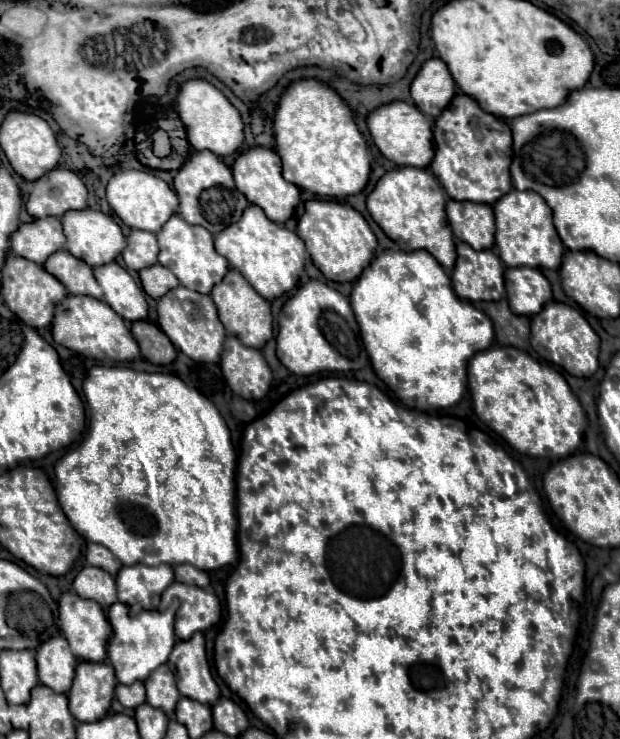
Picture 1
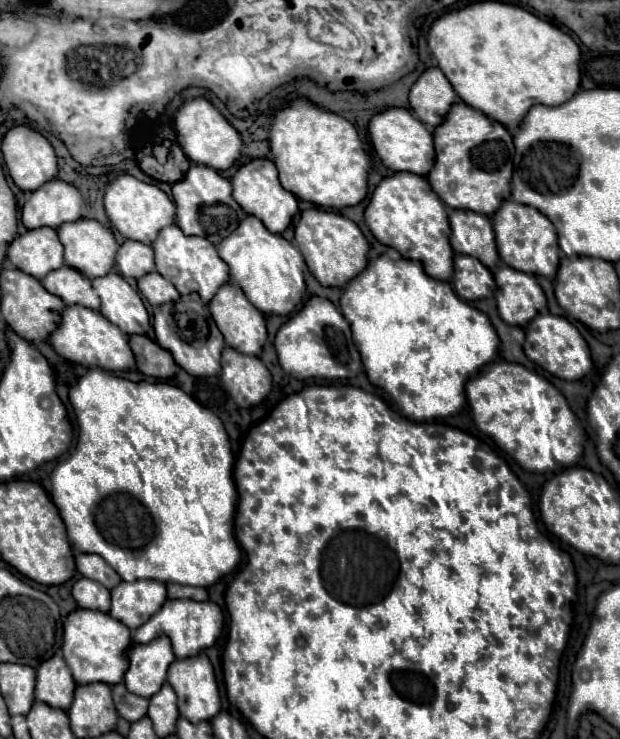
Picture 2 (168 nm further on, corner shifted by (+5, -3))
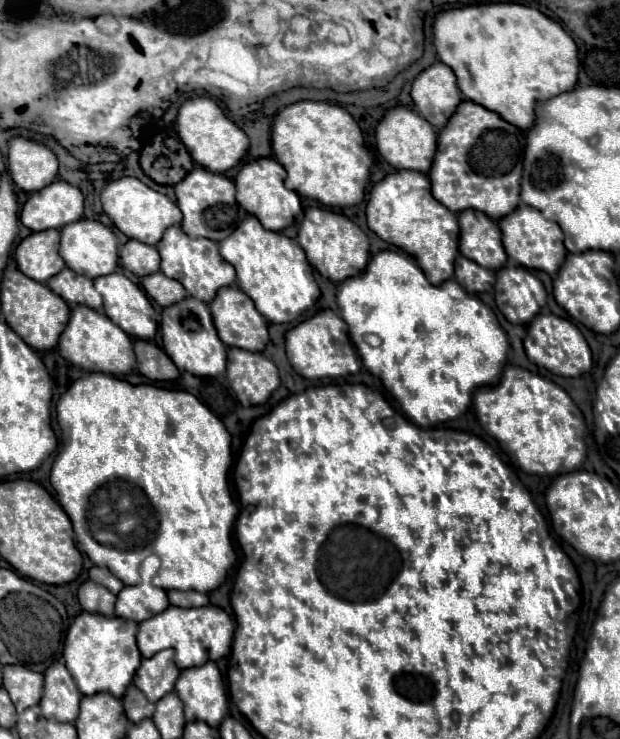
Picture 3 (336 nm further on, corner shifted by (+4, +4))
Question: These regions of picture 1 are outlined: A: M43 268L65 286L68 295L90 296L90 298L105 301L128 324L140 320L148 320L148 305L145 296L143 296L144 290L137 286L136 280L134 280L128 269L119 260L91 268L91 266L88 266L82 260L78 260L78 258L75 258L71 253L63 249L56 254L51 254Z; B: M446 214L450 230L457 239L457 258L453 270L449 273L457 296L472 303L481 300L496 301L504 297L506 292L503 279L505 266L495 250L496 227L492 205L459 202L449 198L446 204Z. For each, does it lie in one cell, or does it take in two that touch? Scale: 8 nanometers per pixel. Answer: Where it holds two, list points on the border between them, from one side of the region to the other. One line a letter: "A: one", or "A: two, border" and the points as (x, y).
A: two, border (94, 268), (92, 272), (101, 289), (102, 299)
B: two, border (457, 240), (465, 241), (475, 249), (494, 249)

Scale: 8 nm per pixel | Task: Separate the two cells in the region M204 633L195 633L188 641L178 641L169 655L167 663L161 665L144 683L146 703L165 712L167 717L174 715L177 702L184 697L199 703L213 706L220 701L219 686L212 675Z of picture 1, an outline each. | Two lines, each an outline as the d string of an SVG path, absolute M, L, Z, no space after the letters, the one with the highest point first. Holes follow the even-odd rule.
M195 633L190 640L176 643L167 664L175 673L182 697L213 706L220 701L220 689L212 675L205 647L204 633Z
M167 663L161 665L144 683L146 703L165 712L167 717L174 715L177 702L182 698L176 684L175 673Z

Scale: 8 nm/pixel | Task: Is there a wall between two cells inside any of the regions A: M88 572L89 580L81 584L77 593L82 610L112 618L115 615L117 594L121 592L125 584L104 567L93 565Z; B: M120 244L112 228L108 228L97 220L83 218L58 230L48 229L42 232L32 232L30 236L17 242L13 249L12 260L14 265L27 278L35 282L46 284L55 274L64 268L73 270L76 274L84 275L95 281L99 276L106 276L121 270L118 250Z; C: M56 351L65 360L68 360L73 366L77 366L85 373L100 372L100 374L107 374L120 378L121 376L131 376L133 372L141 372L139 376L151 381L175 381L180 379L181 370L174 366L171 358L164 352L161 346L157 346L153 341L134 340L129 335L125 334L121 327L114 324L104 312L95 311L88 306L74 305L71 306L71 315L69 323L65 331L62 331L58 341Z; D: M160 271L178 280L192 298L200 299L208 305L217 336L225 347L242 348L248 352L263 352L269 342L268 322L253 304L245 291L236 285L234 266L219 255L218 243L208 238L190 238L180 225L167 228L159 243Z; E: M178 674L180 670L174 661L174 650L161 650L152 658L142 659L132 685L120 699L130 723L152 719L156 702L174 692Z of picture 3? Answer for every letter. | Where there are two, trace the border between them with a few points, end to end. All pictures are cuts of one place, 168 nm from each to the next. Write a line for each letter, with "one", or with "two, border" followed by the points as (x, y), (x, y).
A: two, border (89, 579), (103, 585), (116, 595)
B: two, border (60, 231), (57, 251), (66, 266)
C: two, border (134, 340), (133, 352), (136, 370)
D: two, border (235, 285), (224, 285), (221, 287), (208, 305)
E: two, border (132, 685), (135, 685), (155, 703)

